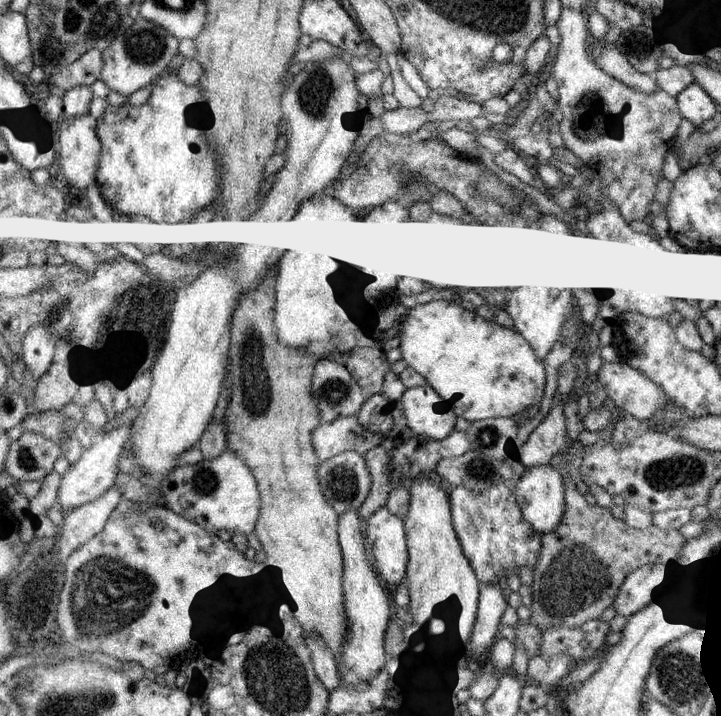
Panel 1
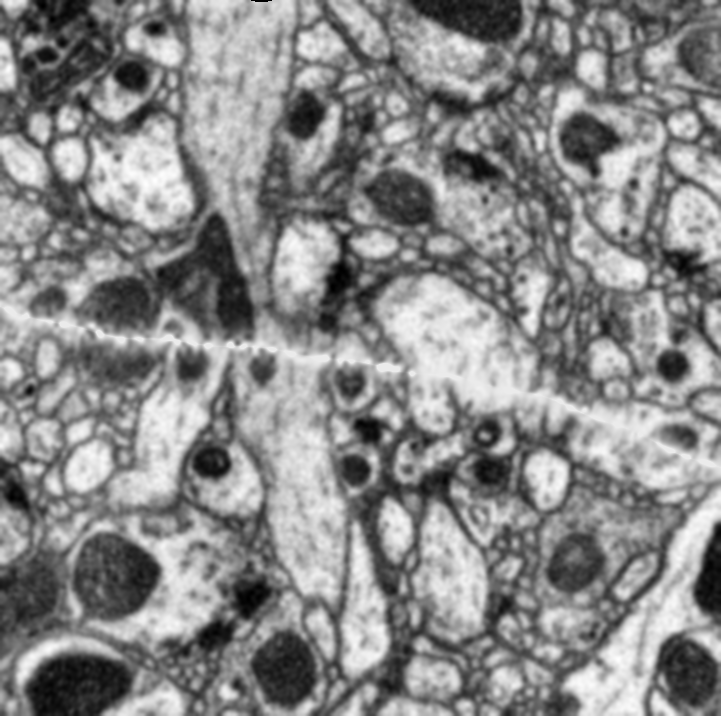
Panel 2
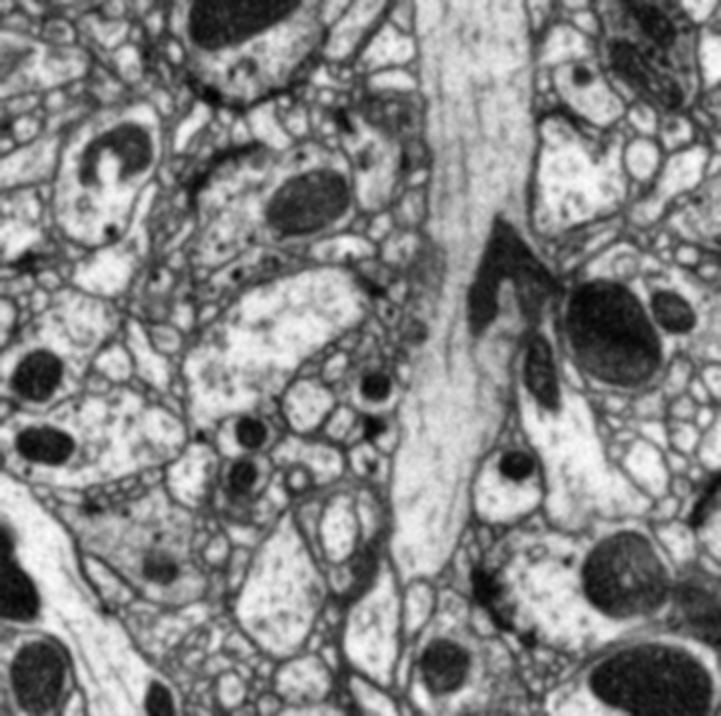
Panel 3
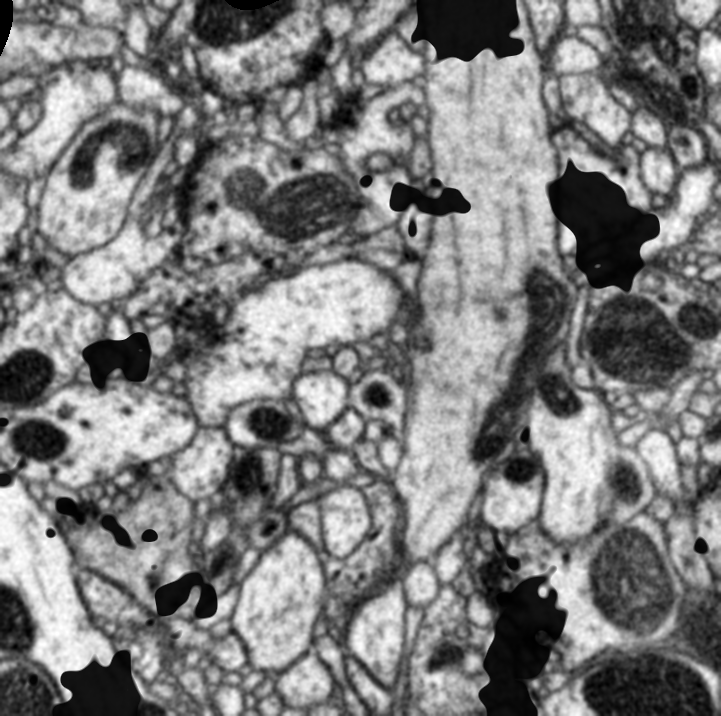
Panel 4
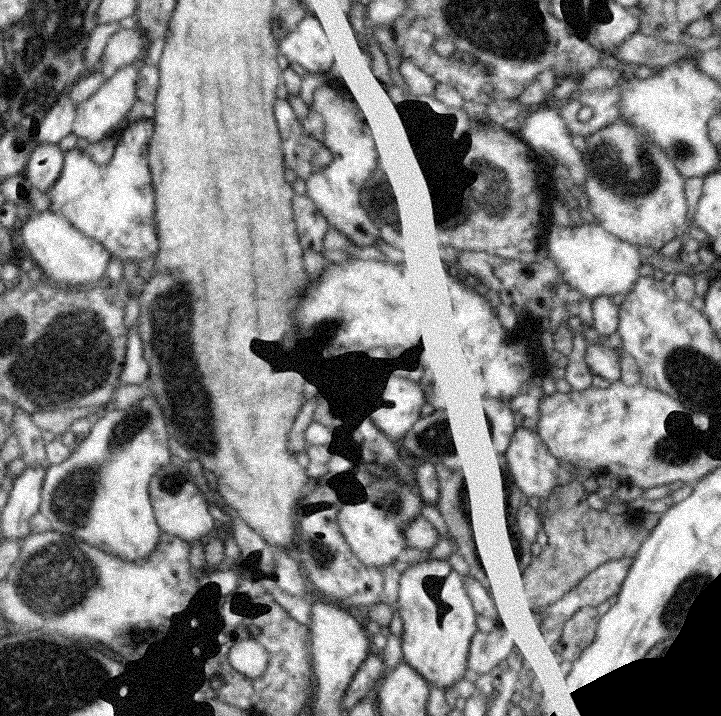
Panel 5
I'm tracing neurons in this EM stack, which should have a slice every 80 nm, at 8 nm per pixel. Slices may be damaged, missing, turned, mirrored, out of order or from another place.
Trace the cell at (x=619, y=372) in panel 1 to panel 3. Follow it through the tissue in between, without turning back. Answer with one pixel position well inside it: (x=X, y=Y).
(x=113, y=361)

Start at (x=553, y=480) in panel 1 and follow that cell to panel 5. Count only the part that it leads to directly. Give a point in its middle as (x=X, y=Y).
(x=536, y=471)

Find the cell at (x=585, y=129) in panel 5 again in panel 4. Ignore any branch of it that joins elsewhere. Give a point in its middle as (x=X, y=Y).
(x=133, y=85)

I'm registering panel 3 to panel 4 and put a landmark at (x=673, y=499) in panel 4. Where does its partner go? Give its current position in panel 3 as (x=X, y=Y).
(x=670, y=511)

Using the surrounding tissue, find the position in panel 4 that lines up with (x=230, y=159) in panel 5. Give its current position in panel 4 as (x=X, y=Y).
(x=487, y=172)

